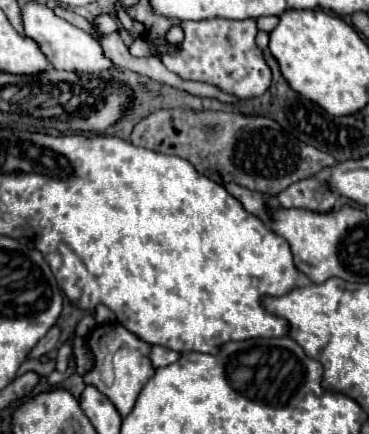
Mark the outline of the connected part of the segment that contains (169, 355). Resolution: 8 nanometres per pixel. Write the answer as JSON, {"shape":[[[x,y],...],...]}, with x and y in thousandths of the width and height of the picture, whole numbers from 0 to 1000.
{"shape":[[[417,797],[412,802],[412,816],[407,816],[407,829],[417,839],[417,848],[439,848],[439,843],[455,843],[466,834],[477,834],[493,816],[477,811],[477,806],[461,806],[461,802],[444,802],[444,797]]]}

